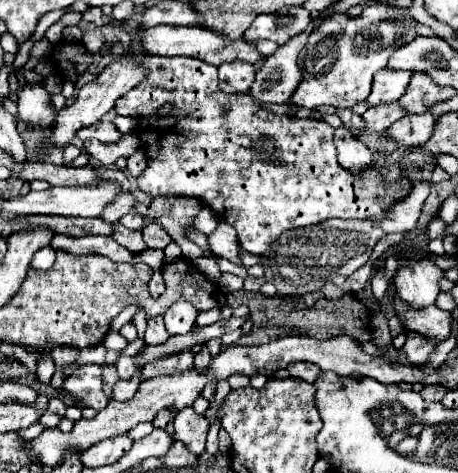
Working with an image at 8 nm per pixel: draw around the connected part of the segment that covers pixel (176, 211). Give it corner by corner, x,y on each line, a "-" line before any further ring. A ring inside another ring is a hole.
156,196
150,204
150,212
146,214
146,224
158,222
182,248
182,256
186,258
198,258
202,256
202,250
192,244
184,228
192,226
192,218
200,210
200,198
188,198
188,196

